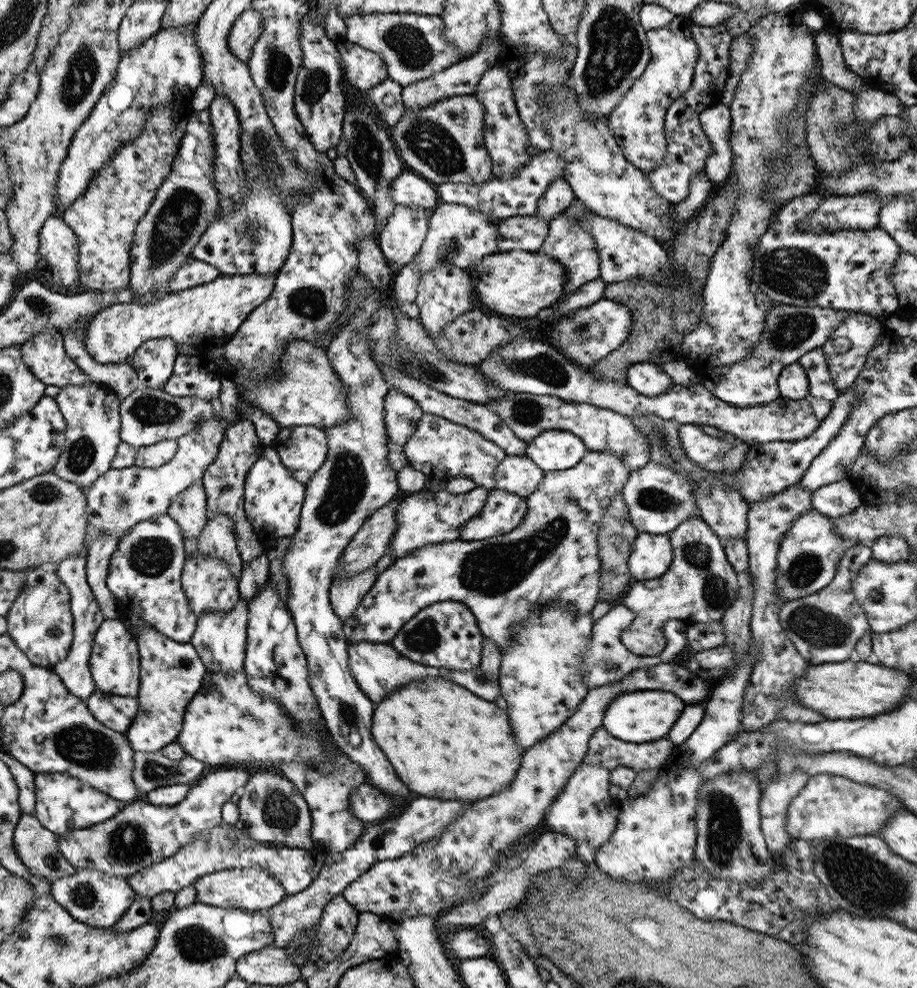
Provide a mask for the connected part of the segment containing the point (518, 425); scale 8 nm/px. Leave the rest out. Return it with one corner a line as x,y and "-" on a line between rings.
505,392
504,397
497,398
493,404
486,404
494,411
514,434
529,443
541,432
556,430
573,432
590,451
608,451
624,460
627,467
632,470
642,468
651,460
650,445
644,433
631,421
631,418
608,409
592,406
586,403
573,403
555,396
536,396

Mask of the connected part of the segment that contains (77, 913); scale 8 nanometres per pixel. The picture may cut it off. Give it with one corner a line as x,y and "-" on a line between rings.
76,868
72,876
56,878
51,884
54,900
61,904
74,920
80,920
94,928
112,927
120,922
122,915
129,910
134,899
138,898
126,876
110,876
93,868

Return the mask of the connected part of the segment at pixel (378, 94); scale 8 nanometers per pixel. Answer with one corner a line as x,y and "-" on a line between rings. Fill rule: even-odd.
388,78
367,91
372,102
370,109
374,112
378,122
385,128
394,128
400,122
406,108
401,97
403,86

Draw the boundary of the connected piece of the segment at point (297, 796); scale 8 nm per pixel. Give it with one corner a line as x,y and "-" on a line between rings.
261,770
252,773
249,782
241,790
241,797
237,805
239,817
236,825
240,829
245,829
248,833
248,838
260,842
262,846
314,850
312,810
309,808
305,797
301,795
301,791
296,790
293,782
283,777
280,772
276,770

